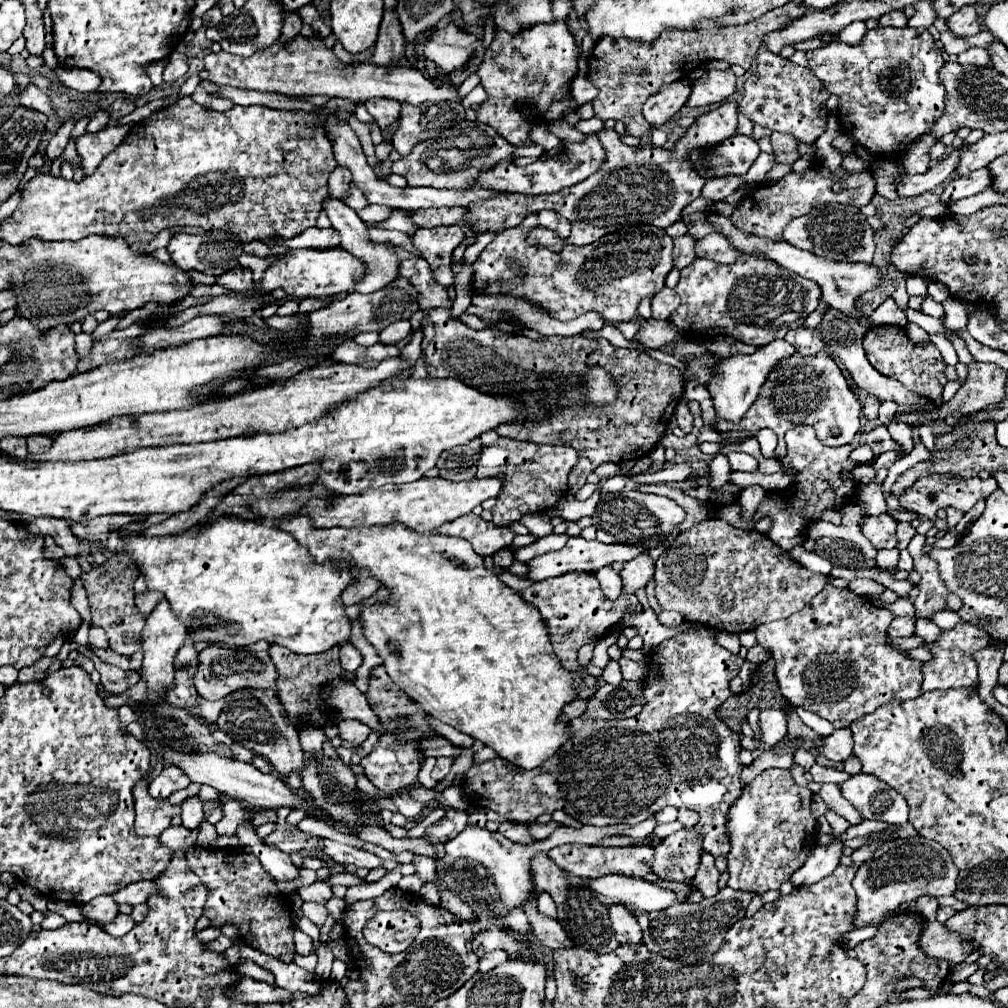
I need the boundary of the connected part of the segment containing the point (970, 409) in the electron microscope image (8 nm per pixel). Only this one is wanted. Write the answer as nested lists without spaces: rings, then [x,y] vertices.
[[[971,363],[967,383],[955,393],[955,397],[943,403],[939,409],[929,409],[929,421],[941,421],[955,413],[975,413],[1005,397],[1007,371],[991,363]]]

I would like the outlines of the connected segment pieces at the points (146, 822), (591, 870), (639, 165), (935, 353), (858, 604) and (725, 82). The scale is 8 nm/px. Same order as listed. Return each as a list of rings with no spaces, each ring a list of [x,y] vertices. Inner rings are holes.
[[[143,777],[133,787],[133,799],[135,799],[135,833],[139,837],[147,835],[161,835],[175,815],[181,813],[181,805],[171,805],[167,799],[155,799],[147,793],[149,781]]]
[[[561,845],[549,851],[549,857],[565,871],[571,871],[579,877],[605,877],[605,875],[627,875],[627,877],[637,877],[637,879],[645,879],[656,883],[664,889],[672,890],[677,893],[677,903],[685,903],[687,895],[689,895],[689,887],[687,883],[675,883],[655,877],[649,869],[651,861],[653,861],[653,849],[649,845],[631,845],[631,847],[589,847],[589,845]]]
[[[723,103],[719,109],[701,115],[673,145],[673,149],[629,147],[617,137],[613,129],[605,127],[595,133],[601,137],[601,145],[605,145],[605,163],[601,169],[597,169],[597,173],[593,173],[593,177],[573,185],[573,189],[561,189],[561,193],[503,193],[489,201],[477,201],[477,205],[467,207],[469,213],[463,217],[463,223],[471,225],[475,233],[499,233],[509,227],[517,227],[533,211],[553,209],[573,225],[569,235],[569,243],[573,245],[589,245],[607,233],[619,231],[619,227],[625,225],[647,223],[659,229],[667,229],[681,219],[681,211],[701,195],[705,185],[705,177],[697,175],[697,169],[689,159],[691,153],[695,149],[711,149],[713,145],[719,145],[737,133],[737,103]],[[659,173],[665,177],[657,177]]]
[[[881,325],[881,327],[873,327],[868,330],[863,337],[863,349],[867,353],[867,359],[869,363],[885,377],[891,377],[899,383],[903,383],[905,387],[913,389],[915,393],[931,399],[931,401],[937,401],[941,399],[941,393],[943,393],[943,387],[947,383],[947,377],[945,377],[945,361],[939,353],[939,349],[933,345],[933,343],[927,343],[927,345],[917,345],[913,343],[905,329],[897,327],[897,325]]]
[[[825,585],[809,605],[783,621],[773,621],[755,629],[757,643],[777,661],[775,677],[781,695],[823,719],[835,729],[849,727],[853,721],[893,699],[913,699],[921,693],[921,661],[905,657],[903,649],[889,643],[889,623],[895,615],[873,605],[849,589]]]
[[[711,69],[705,71],[697,81],[691,83],[691,95],[687,107],[703,107],[729,99],[735,93],[735,75],[733,71]]]

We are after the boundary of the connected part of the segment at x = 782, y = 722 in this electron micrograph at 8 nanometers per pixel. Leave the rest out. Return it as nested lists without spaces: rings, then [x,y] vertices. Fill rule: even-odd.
[[[765,709],[761,711],[761,731],[763,731],[763,745],[769,749],[787,735],[787,717],[783,709]]]

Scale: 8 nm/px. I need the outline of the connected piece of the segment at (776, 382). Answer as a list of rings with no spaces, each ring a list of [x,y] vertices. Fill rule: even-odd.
[[[819,351],[817,355],[803,357],[801,353],[793,353],[793,357],[781,359],[773,373],[769,373],[765,385],[761,387],[761,393],[757,401],[751,405],[751,409],[745,413],[741,423],[733,425],[725,419],[717,417],[715,431],[721,435],[723,445],[739,445],[741,441],[755,437],[759,429],[769,427],[777,433],[779,445],[773,453],[775,459],[785,457],[785,441],[783,435],[791,427],[797,425],[811,425],[817,431],[817,439],[827,447],[841,447],[845,443],[851,443],[853,437],[859,433],[859,421],[861,421],[861,403],[857,401],[855,393],[849,389],[841,369],[831,359],[827,351]],[[839,427],[841,435],[831,437],[829,429]]]

